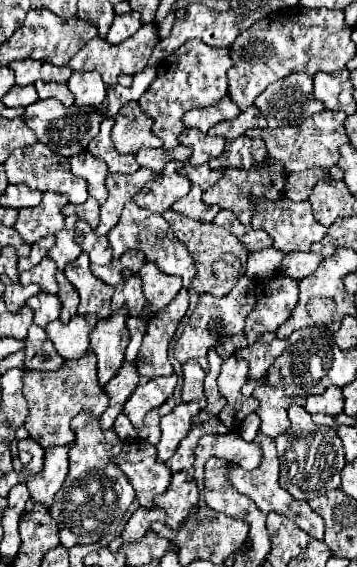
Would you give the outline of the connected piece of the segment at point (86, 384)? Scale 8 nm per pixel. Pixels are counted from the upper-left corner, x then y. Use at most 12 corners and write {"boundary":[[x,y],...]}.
{"boundary":[[97,359],[27,371],[25,429],[43,449],[71,445],[71,419],[109,403]]}

